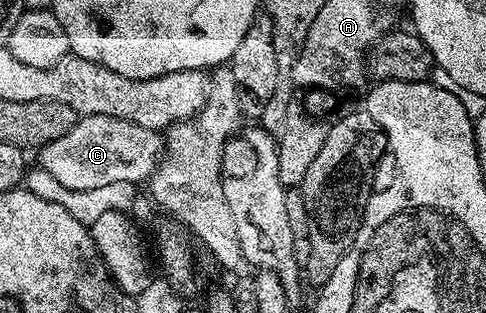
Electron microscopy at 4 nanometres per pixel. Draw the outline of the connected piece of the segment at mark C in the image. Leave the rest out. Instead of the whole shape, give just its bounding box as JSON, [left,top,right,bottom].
[39,115,162,190]

